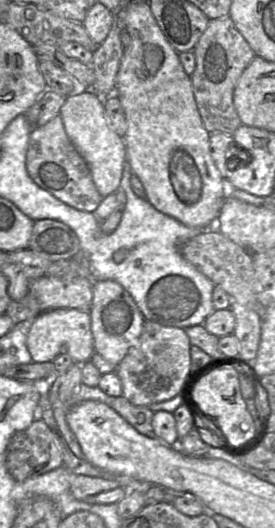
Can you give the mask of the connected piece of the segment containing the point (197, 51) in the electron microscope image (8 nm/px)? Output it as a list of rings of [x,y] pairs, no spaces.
[[[229,16],[209,20],[193,52],[196,66],[190,79],[204,127],[209,133],[232,136],[242,124],[233,103],[234,89],[241,74],[255,57],[255,53]]]

